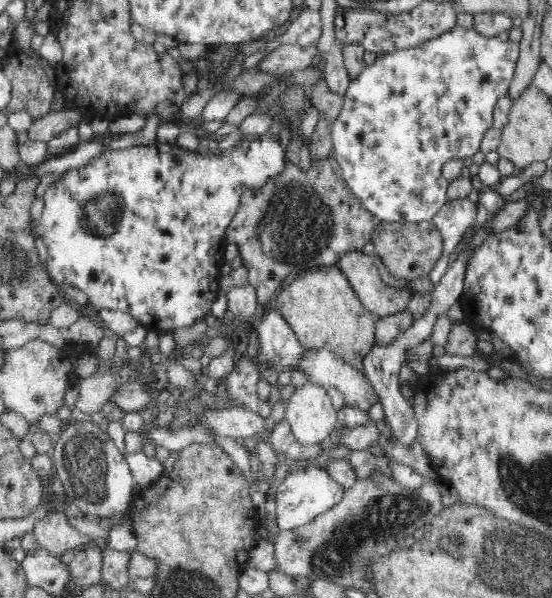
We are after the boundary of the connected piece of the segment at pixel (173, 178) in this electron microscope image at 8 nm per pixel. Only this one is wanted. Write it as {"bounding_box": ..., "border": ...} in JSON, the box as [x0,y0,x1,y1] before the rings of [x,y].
{"bounding_box":[33,135,287,333],"border":[[[267,135],[244,140],[237,148],[231,148],[233,152],[224,151],[223,153],[209,153],[202,150],[194,152],[184,150],[177,144],[155,143],[153,146],[131,146],[130,148],[109,149],[93,158],[89,164],[79,169],[66,171],[59,175],[44,193],[43,215],[35,224],[33,231],[37,233],[37,238],[41,238],[47,246],[46,271],[57,286],[67,284],[81,289],[89,297],[89,302],[93,307],[129,313],[147,330],[165,333],[193,326],[197,321],[204,320],[207,314],[211,314],[211,306],[221,294],[219,291],[220,270],[225,261],[224,251],[228,244],[226,231],[229,230],[233,216],[237,214],[238,207],[241,206],[241,196],[245,194],[245,190],[265,187],[271,179],[281,175],[285,170],[287,160],[281,150],[282,143],[272,135]]]}

